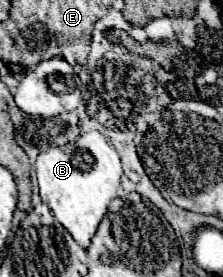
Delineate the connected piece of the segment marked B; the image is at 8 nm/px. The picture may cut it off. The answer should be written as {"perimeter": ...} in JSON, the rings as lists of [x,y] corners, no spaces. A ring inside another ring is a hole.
{"perimeter":[[[86,132],[72,144],[40,152],[36,158],[36,176],[40,196],[50,206],[54,218],[82,248],[88,248],[108,204],[118,196],[122,164],[114,146],[100,132]]]}

